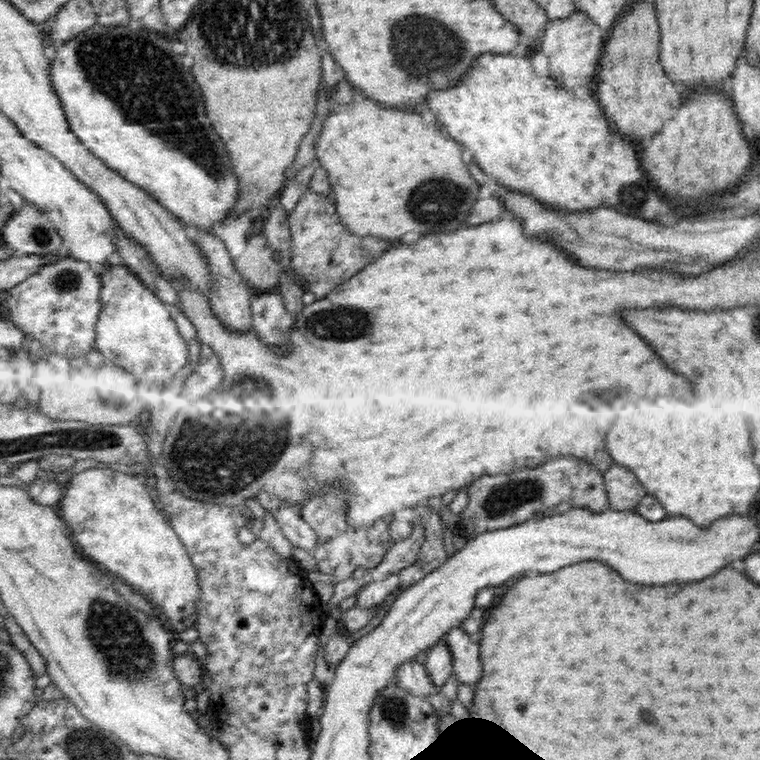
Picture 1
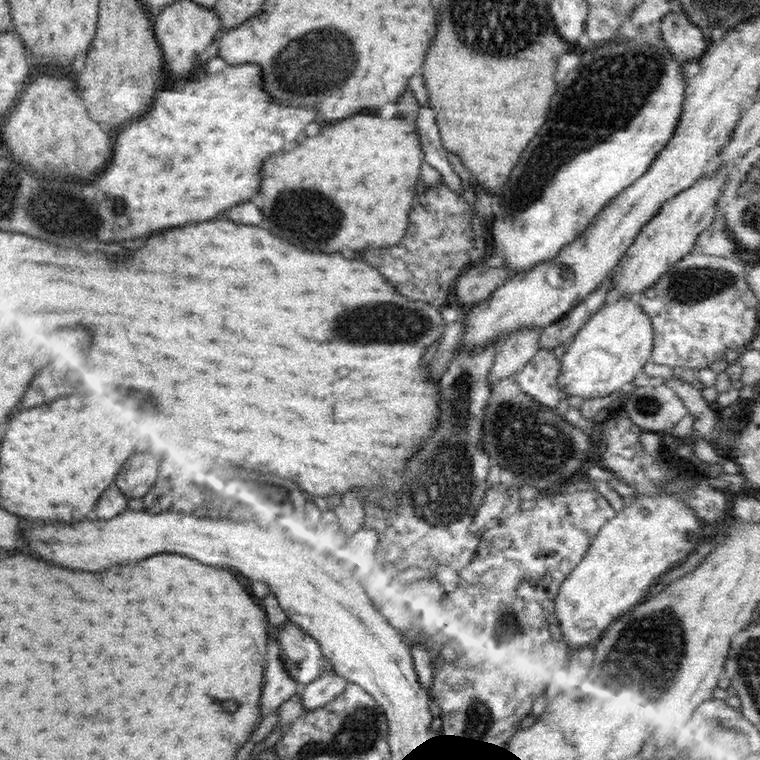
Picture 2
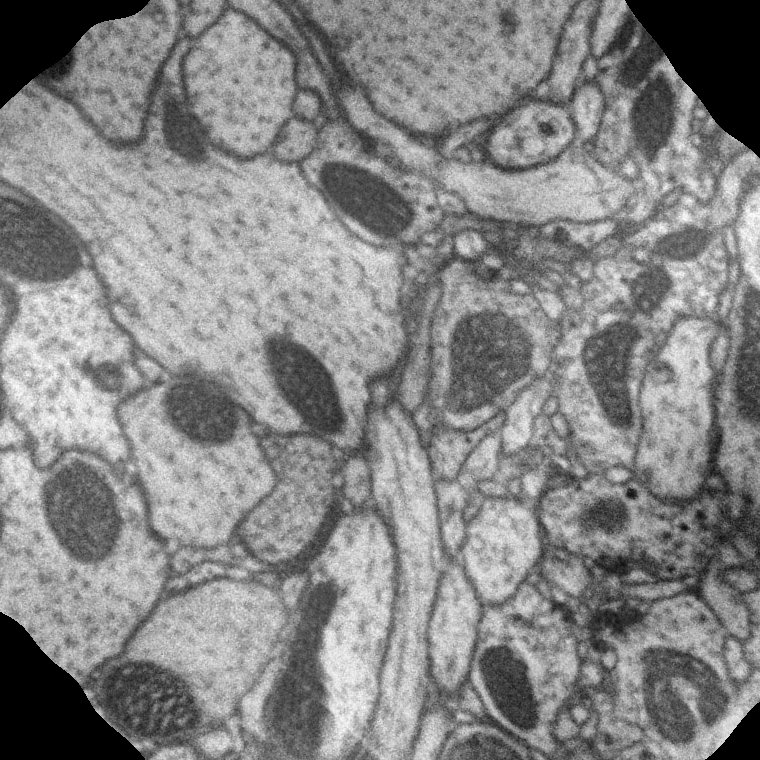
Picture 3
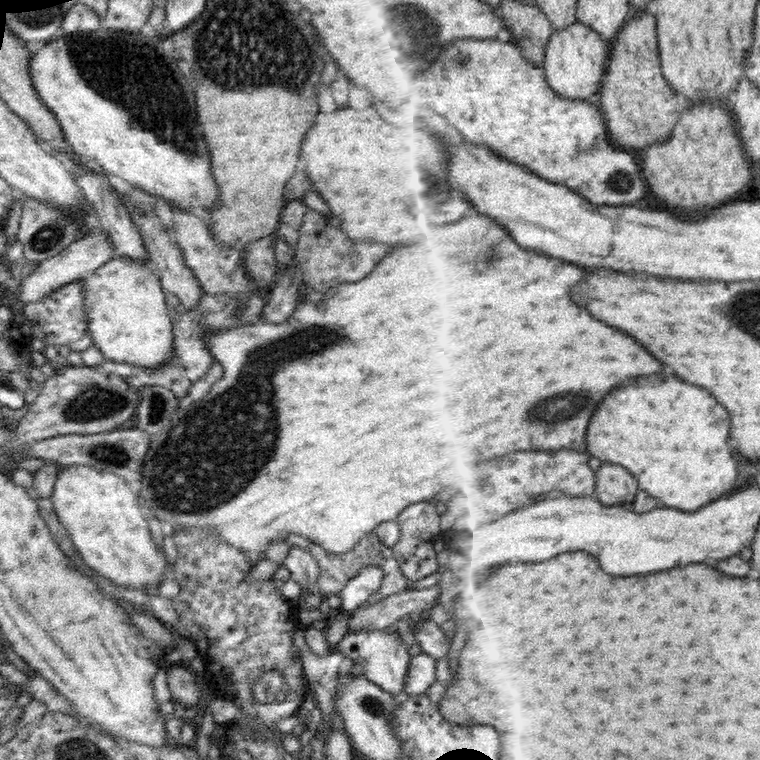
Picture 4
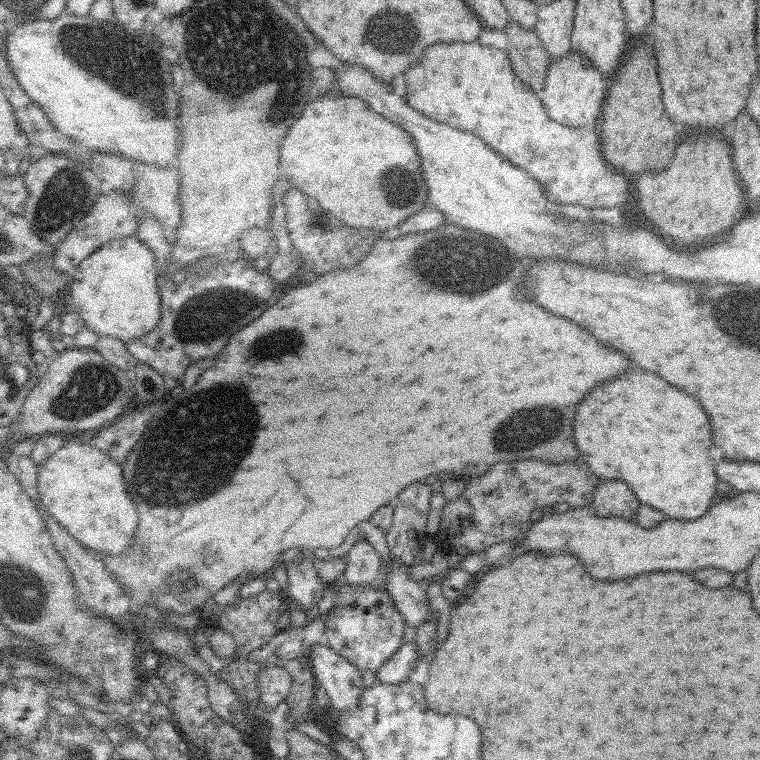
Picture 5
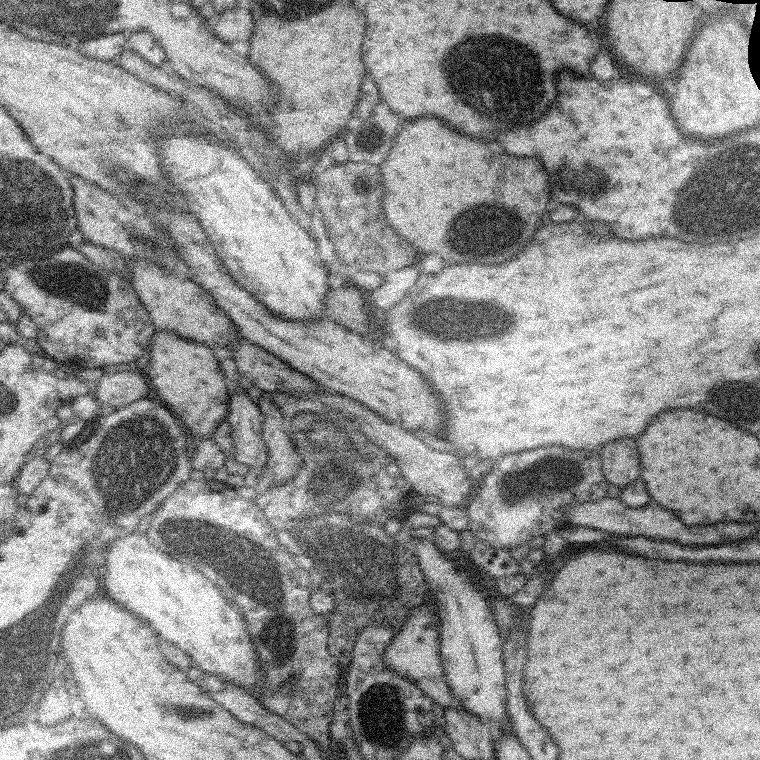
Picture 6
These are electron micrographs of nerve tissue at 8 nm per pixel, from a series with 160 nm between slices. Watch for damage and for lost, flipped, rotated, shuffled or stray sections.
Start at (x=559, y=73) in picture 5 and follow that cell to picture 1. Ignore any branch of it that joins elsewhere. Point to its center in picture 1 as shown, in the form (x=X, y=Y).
(x=575, y=46)

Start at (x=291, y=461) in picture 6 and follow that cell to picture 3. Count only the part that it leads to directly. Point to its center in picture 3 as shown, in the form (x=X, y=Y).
(x=483, y=461)

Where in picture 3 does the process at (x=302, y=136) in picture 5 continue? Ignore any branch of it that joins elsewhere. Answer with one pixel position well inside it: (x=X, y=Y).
(x=202, y=469)

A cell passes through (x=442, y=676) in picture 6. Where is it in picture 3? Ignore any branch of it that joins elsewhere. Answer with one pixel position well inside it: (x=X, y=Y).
(x=574, y=185)

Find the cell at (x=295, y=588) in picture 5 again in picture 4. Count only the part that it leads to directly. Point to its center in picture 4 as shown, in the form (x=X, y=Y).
(x=304, y=569)

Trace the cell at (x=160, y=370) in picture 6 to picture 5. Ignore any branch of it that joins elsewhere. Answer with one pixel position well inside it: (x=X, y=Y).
(x=117, y=291)

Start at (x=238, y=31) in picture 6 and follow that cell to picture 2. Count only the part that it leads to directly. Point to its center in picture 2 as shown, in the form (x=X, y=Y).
(x=568, y=10)

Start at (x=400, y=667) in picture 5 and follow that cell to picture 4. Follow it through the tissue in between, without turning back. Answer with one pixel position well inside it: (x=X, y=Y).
(x=423, y=674)

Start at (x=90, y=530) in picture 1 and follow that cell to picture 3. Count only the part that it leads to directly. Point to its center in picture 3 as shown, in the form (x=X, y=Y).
(x=674, y=453)

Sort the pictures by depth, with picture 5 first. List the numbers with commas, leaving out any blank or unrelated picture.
5, 4, 1, 2, 3, 6

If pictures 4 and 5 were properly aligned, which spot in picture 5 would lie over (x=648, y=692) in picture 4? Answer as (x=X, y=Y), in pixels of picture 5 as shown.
(x=650, y=701)

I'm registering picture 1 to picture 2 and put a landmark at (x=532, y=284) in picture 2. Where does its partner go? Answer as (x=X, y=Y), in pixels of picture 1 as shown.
(x=227, y=279)

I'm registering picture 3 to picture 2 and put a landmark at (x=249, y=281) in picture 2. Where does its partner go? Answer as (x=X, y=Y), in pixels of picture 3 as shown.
(x=213, y=343)

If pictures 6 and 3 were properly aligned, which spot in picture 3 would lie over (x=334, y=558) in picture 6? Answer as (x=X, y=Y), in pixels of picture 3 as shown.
(x=545, y=299)

